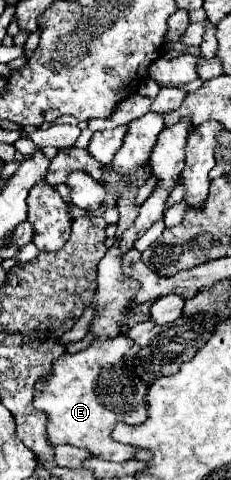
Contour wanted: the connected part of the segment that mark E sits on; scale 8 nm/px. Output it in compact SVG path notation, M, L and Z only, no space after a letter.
M120 334L116 338L98 338L86 350L54 360L52 378L48 378L44 388L38 384L34 406L48 414L48 438L56 446L72 444L88 448L92 454L112 462L126 462L136 456L136 448L112 438L116 422L142 424L148 418L148 384L136 378L124 364L124 354L132 346L132 340Z

